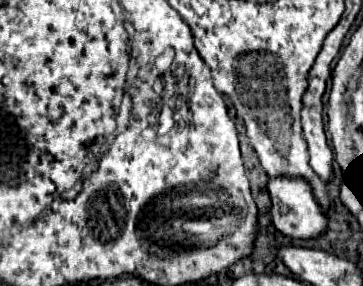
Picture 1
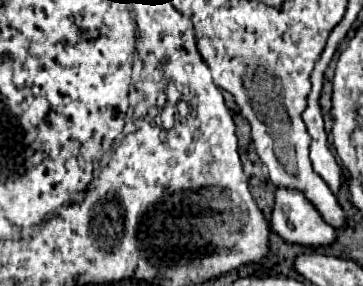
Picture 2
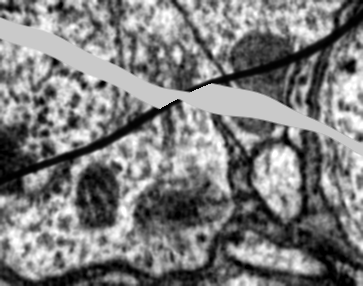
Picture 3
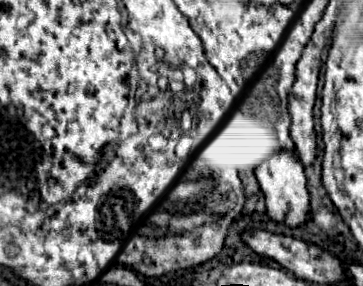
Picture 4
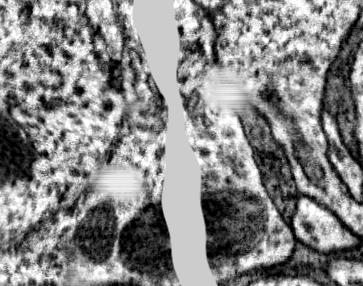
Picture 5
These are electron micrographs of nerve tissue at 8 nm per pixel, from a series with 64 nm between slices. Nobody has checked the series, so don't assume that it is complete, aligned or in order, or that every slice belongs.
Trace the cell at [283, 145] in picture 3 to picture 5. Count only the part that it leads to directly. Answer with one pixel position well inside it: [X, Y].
[315, 226]

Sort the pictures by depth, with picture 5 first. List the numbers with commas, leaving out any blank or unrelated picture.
5, 2, 1, 4, 3

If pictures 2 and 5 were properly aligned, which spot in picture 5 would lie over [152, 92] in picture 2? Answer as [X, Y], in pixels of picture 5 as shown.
[143, 93]

